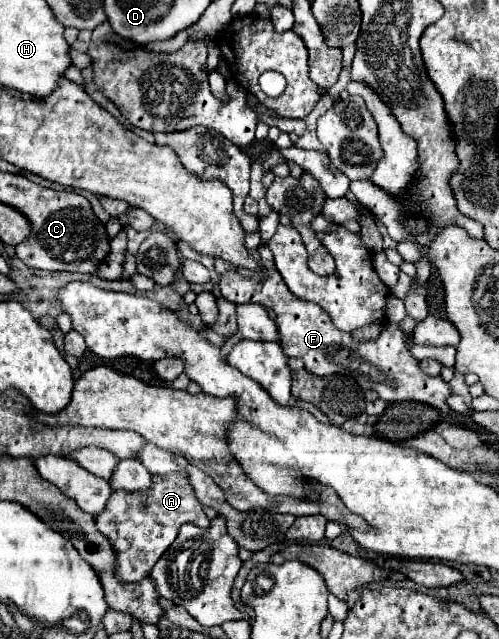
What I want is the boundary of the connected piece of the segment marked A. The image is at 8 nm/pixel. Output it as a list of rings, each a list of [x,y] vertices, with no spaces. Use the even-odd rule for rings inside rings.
[[[171,472],[165,476],[153,474],[151,486],[145,492],[113,490],[105,510],[99,516],[95,516],[97,530],[113,544],[117,556],[115,576],[121,582],[139,582],[147,578],[153,564],[175,542],[179,528],[185,522],[193,522],[201,528],[209,528],[211,524],[199,500],[195,498],[193,488],[185,478],[185,472]]]

